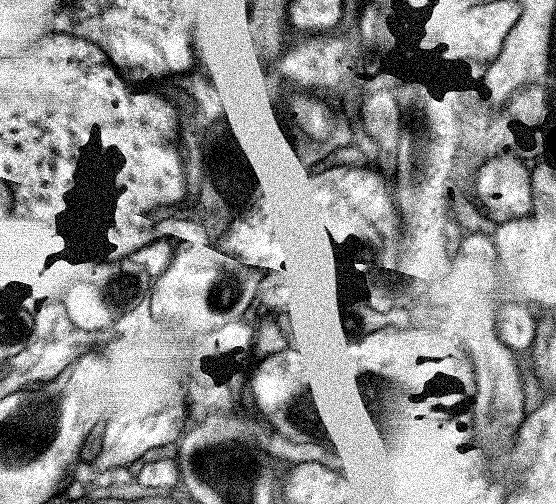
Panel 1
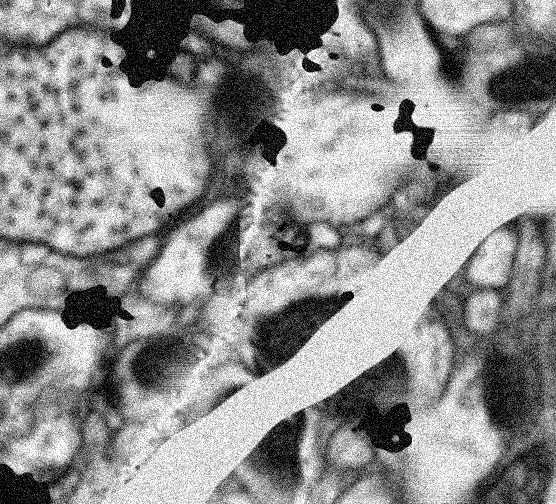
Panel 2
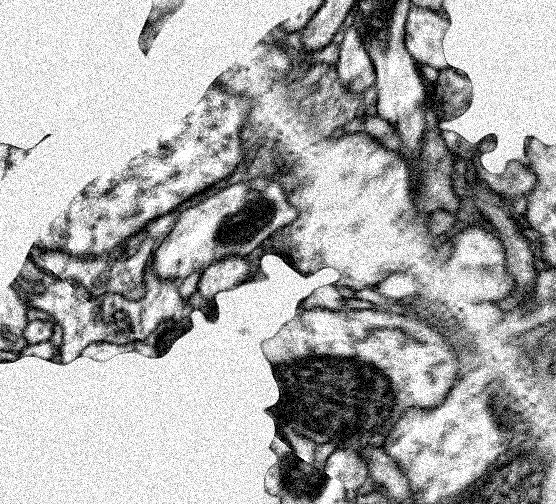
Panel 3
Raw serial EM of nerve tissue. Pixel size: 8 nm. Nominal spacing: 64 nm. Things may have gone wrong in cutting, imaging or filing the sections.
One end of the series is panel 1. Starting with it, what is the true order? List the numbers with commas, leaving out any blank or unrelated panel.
1, 2, 3

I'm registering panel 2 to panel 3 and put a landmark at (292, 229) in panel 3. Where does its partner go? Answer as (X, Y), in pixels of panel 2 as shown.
(287, 176)

